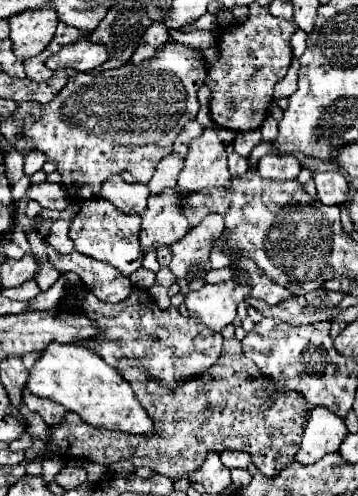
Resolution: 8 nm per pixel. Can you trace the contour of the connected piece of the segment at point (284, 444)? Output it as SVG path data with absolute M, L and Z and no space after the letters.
M236 338L224 342L222 356L212 368L186 380L174 390L160 386L154 376L144 374L144 364L136 358L122 358L116 370L134 388L138 402L154 422L154 430L144 436L106 432L104 428L86 424L80 416L74 416L74 412L66 412L60 424L50 426L42 458L62 458L62 454L68 454L102 466L128 458L136 466L154 468L168 478L182 478L202 464L208 452L220 454L222 450L246 450L254 460L252 464L264 476L274 476L286 468L292 462L294 452L298 452L306 422L302 398L294 396L294 392L284 392L272 402L264 400L266 392L262 392L262 380L258 380L254 364L242 354L242 346Z

